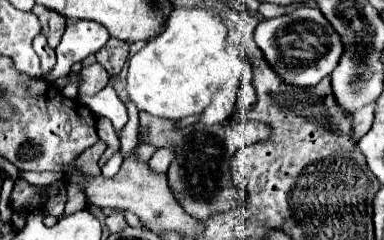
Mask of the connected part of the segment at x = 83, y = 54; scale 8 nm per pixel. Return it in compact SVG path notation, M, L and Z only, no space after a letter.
M70 21L66 25L66 31L60 39L60 45L56 47L56 65L50 73L46 73L46 79L58 81L70 73L72 63L86 59L88 55L100 51L110 39L110 33L106 27L94 21Z

